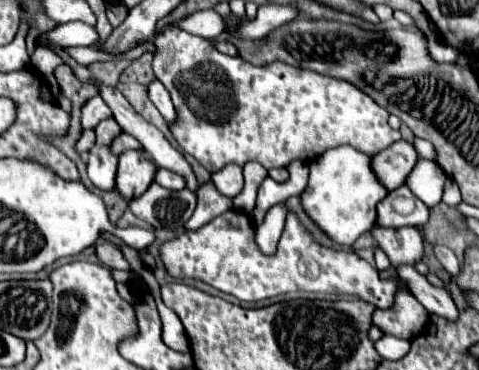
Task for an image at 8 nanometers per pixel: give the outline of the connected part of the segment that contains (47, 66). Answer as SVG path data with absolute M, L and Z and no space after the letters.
M35 44L35 52L31 54L31 64L41 70L41 74L53 74L53 70L57 66L63 64L61 58L57 58L57 54L53 54L47 46L41 46L41 44Z

